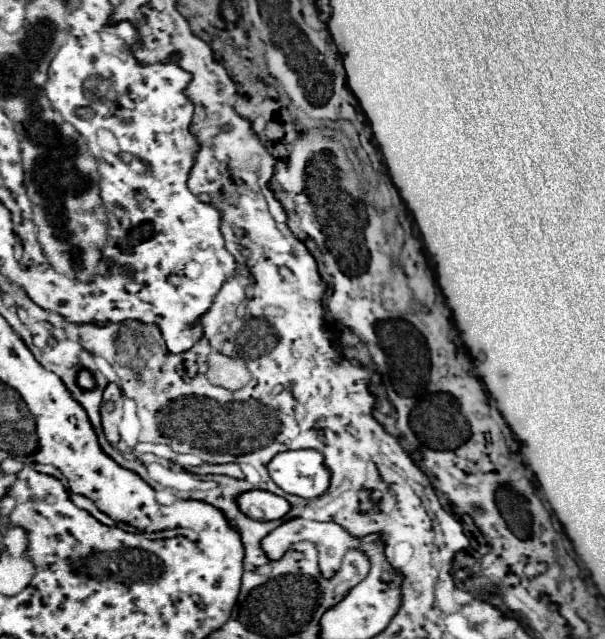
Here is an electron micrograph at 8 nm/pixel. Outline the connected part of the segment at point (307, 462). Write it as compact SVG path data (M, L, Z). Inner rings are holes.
M317 450L279 452L267 464L267 472L281 490L301 498L321 496L331 476Z

